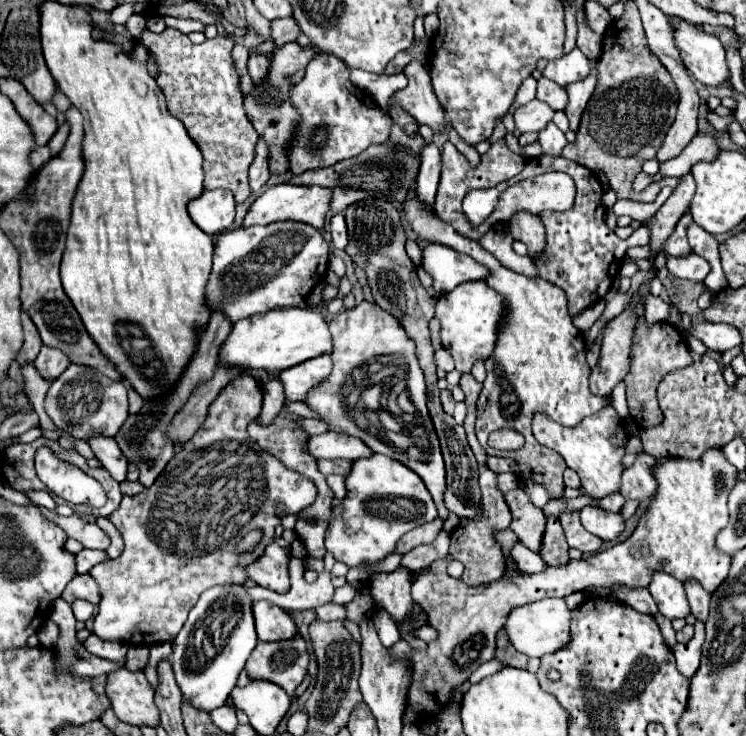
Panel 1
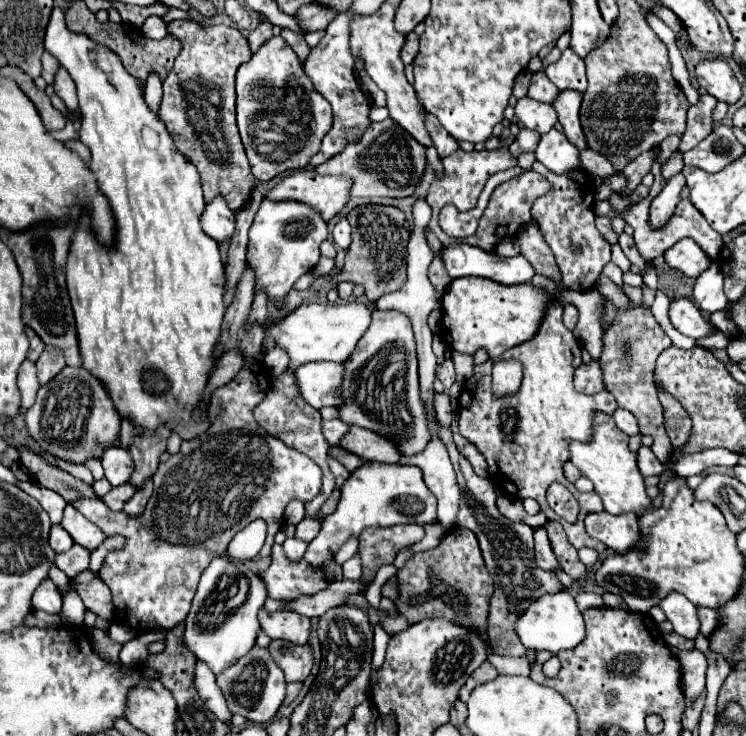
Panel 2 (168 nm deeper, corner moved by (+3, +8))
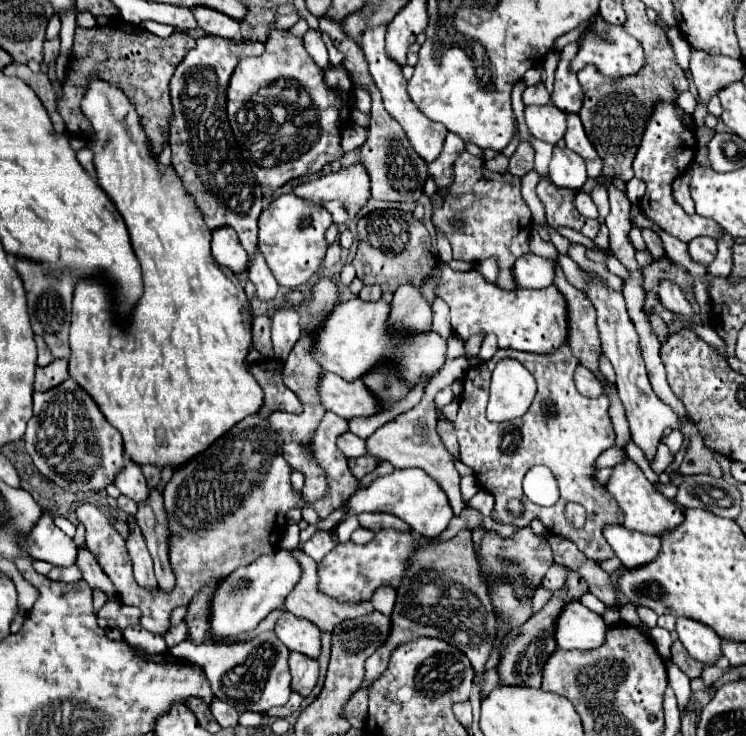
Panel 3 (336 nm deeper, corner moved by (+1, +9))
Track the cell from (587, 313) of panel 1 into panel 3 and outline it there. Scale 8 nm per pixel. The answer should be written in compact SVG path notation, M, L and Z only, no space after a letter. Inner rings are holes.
M556 263L554 273L556 273L554 285L564 295L568 305L568 345L576 355L576 359L598 375L600 337L596 329L596 311L590 299L580 289L576 289L566 281L560 263Z

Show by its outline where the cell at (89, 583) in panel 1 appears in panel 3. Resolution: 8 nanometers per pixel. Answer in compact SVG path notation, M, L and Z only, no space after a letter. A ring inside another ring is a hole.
M108 599L102 605L102 609L98 611L100 619L112 621L114 625L118 625L118 629L126 629L128 625L136 625L138 615L140 615L140 611L136 607L128 607L124 603L120 603L118 599Z

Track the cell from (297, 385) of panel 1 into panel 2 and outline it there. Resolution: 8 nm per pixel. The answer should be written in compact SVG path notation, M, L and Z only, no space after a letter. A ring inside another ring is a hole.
M310 362L296 368L294 374L302 398L312 408L316 410L324 406L340 408L340 404L344 404L344 398L340 396L340 380L344 376L344 368L340 364Z

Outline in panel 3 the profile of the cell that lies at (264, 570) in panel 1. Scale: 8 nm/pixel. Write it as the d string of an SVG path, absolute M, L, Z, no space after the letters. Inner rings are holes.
M292 549L292 555L294 555L296 561L300 563L302 577L300 577L300 581L296 583L296 587L290 591L290 595L288 595L286 601L284 601L286 611L290 611L290 613L296 615L296 617L304 617L304 619L312 621L314 625L318 625L318 629L328 631L328 633L332 631L332 627L336 627L336 625L342 623L344 619L352 619L352 617L366 615L366 613L374 611L374 607L372 607L370 601L364 601L364 603L362 603L362 601L360 601L360 603L346 603L346 601L338 601L338 599L322 593L322 591L318 589L318 579L320 579L320 577L318 577L318 563L316 563L312 557L308 557L302 549Z

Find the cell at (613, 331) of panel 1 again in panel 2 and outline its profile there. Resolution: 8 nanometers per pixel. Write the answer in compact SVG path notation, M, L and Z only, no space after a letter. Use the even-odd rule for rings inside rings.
M590 362L590 364L582 364L576 368L574 374L574 386L578 392L582 394L598 394L604 390L604 382L602 382L602 370L598 362Z

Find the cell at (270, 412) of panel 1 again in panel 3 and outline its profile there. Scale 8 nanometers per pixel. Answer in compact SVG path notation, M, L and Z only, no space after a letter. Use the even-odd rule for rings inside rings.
M280 307L272 315L272 343L274 343L274 359L280 363L286 361L294 343L300 339L302 327L296 309Z

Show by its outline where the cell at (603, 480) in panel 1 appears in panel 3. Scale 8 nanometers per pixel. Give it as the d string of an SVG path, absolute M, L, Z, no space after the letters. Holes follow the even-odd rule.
M624 457L616 467L612 467L612 475L606 483L606 491L616 499L618 507L622 509L626 529L642 531L642 533L648 533L648 535L660 535L666 529L676 527L684 519L682 509L678 505L674 505L672 501L668 501L658 491L654 491L652 483L644 477L640 467L630 457Z

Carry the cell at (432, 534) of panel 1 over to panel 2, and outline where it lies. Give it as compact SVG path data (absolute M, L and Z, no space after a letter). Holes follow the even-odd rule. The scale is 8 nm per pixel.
M398 524L392 528L366 528L366 532L360 536L360 558L364 564L364 568L362 568L364 580L372 580L376 570L382 564L394 562L394 556L398 550L402 550L410 544L416 544L422 538L424 538L424 526L420 526L420 524Z

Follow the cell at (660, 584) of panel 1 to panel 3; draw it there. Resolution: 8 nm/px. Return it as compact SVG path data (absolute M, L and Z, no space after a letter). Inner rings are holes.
M678 617L676 633L688 653L704 665L710 665L712 661L716 661L716 657L720 657L720 639L716 631L704 627L704 623L694 621L690 617Z

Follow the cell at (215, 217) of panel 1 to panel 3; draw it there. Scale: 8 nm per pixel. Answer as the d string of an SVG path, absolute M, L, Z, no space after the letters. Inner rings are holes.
M226 225L212 231L212 255L218 263L230 267L234 273L244 271L248 263L246 251L238 243L236 231Z

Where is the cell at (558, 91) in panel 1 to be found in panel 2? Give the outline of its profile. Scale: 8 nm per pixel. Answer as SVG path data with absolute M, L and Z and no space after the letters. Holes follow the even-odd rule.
M536 72L532 76L526 96L532 100L538 100L538 102L554 102L558 96L558 88L552 86L552 82L548 80L548 76L544 72Z

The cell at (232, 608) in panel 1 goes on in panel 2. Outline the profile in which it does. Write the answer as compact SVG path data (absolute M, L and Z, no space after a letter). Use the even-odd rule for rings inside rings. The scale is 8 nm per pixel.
M214 558L200 578L192 608L186 616L184 644L198 660L206 662L214 674L224 672L254 646L260 630L258 610L264 606L266 598L268 590L264 580L248 566Z

